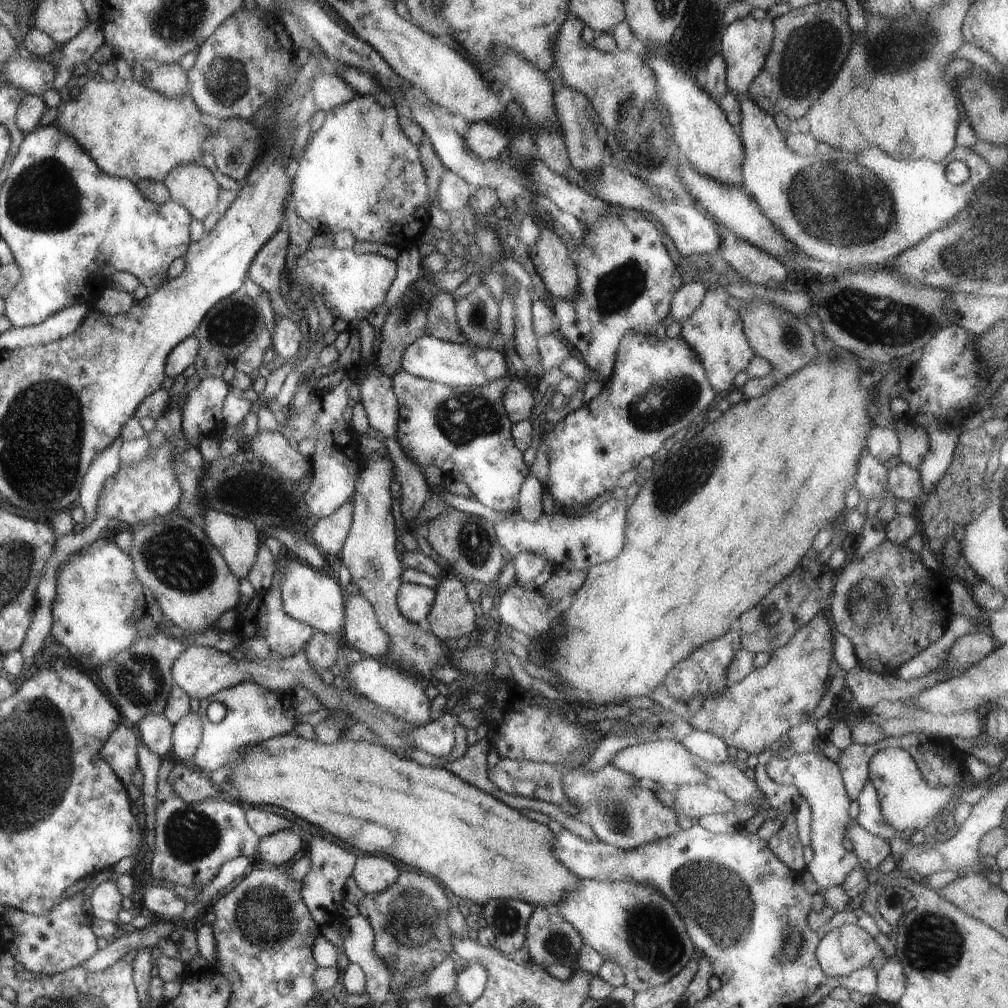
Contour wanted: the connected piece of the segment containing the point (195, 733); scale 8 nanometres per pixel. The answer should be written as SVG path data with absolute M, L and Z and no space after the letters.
M196 713L185 714L173 724L170 737L171 754L180 761L187 761L195 753L201 739L201 720Z

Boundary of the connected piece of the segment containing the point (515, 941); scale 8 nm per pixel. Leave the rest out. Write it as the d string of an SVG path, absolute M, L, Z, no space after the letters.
M488 900L481 914L493 933L492 946L503 955L519 950L524 945L526 922L535 904L517 900Z

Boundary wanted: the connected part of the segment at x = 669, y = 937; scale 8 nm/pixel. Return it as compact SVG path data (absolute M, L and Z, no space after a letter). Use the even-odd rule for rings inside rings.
M577 878L573 890L567 888L567 892L563 892L555 904L547 904L546 908L570 924L581 936L583 945L598 952L604 961L617 963L623 972L624 984L634 993L667 982L696 955L687 936L685 923L675 907L651 884L635 884L633 880Z

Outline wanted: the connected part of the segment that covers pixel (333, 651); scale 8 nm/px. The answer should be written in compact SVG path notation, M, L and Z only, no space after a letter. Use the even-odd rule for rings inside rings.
M314 631L304 647L304 655L311 670L320 675L329 669L335 660L341 640L333 635Z

